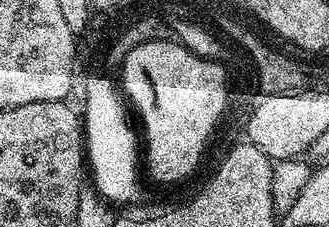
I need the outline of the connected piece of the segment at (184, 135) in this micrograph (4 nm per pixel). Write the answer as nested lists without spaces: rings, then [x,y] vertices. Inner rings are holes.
[[[169,38],[134,46],[134,50],[128,54],[128,65],[120,68],[118,74],[123,95],[128,100],[132,99],[137,114],[144,119],[142,140],[145,145],[148,143],[148,172],[152,175],[151,179],[158,185],[161,180],[172,181],[176,180],[176,176],[184,176],[184,172],[196,164],[196,152],[200,152],[200,144],[204,144],[204,136],[208,136],[212,120],[220,116],[220,104],[224,104],[224,75],[220,73],[220,68],[212,64],[200,64],[198,55]]]

